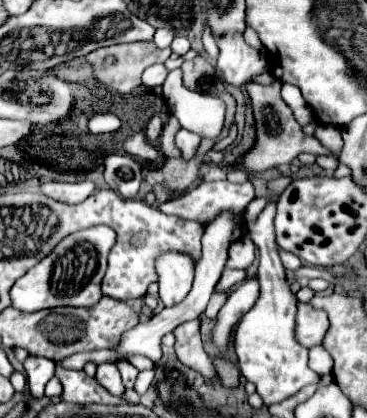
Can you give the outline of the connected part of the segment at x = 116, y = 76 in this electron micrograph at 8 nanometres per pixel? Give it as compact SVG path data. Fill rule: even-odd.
M135 41L135 43L111 45L111 47L93 51L91 55L87 55L87 61L91 63L93 75L97 81L101 81L103 85L119 93L129 93L141 85L141 73L149 65L165 61L163 53L171 53L171 51L169 49L161 51L151 41ZM105 53L113 53L117 57L111 69L101 67L101 59Z

